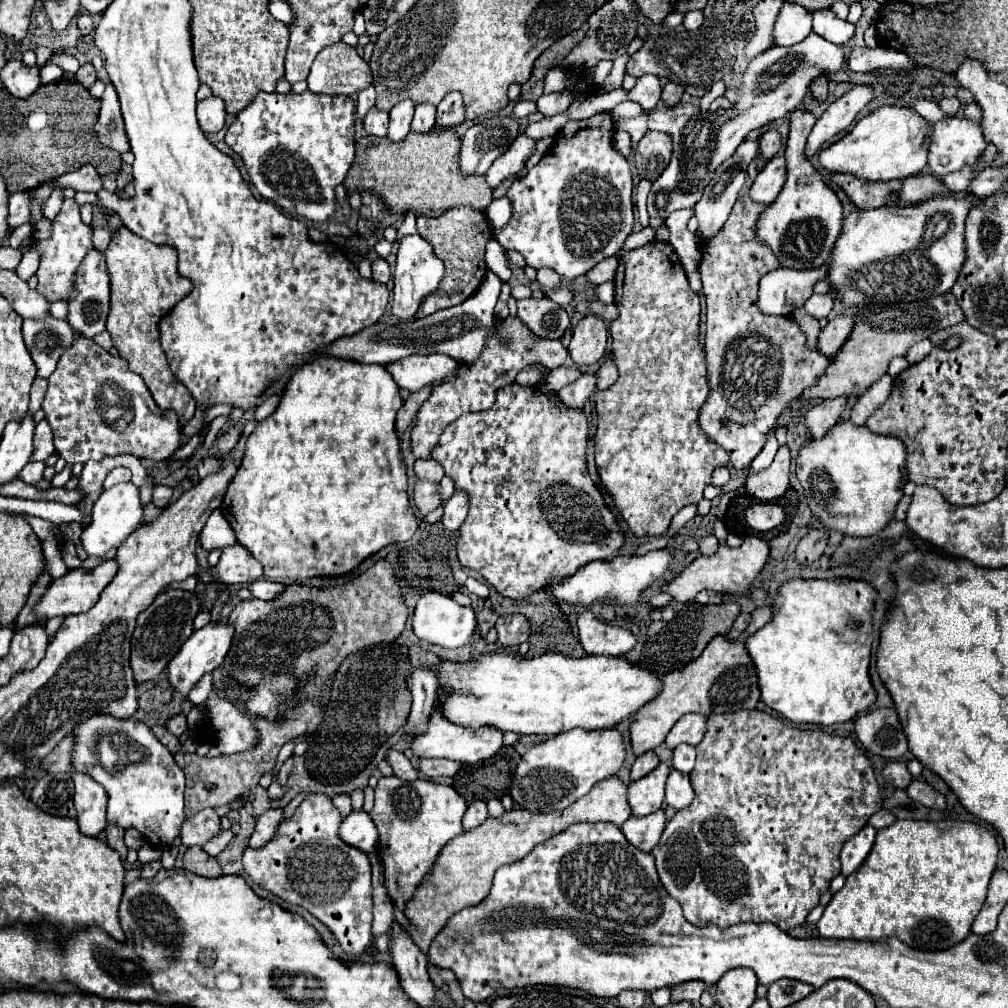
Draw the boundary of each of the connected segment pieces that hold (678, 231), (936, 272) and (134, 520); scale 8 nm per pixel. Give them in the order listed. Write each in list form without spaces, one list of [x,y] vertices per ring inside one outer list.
[[[685,208],[685,210],[677,210],[675,214],[669,214],[669,218],[665,220],[669,228],[669,244],[675,248],[687,274],[695,272],[701,260],[699,238],[687,230],[687,222],[691,216],[693,216],[693,208]]]
[[[941,196],[913,208],[883,206],[851,212],[843,222],[841,236],[837,238],[829,260],[829,282],[833,284],[841,304],[857,306],[869,302],[913,302],[949,292],[965,262],[965,218],[971,206],[971,198]]]
[[[123,482],[109,490],[103,490],[101,496],[97,498],[97,502],[93,502],[91,514],[93,514],[93,522],[83,528],[81,546],[85,548],[85,552],[89,556],[101,556],[109,548],[119,546],[141,524],[143,504],[139,500],[139,488],[133,482]]]

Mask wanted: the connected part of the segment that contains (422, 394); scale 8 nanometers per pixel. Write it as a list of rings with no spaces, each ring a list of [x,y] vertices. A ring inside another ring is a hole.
[[[425,386],[425,390],[411,392],[411,396],[403,402],[403,406],[397,412],[397,434],[405,432],[405,428],[411,424],[411,420],[417,416],[421,404],[429,398],[431,390],[433,390],[433,386]]]

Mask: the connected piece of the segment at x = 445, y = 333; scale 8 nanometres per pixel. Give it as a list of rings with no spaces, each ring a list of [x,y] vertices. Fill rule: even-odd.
[[[487,272],[485,282],[477,288],[477,292],[459,306],[437,310],[431,316],[425,316],[421,320],[409,318],[409,322],[401,322],[401,320],[375,322],[373,326],[359,330],[357,334],[337,338],[337,342],[331,342],[317,354],[341,358],[341,360],[355,360],[361,364],[389,364],[411,354],[441,352],[455,358],[457,362],[473,362],[475,358],[479,358],[487,336],[497,332],[493,326],[493,320],[495,320],[493,308],[499,300],[501,286],[503,286],[501,280],[493,272]]]

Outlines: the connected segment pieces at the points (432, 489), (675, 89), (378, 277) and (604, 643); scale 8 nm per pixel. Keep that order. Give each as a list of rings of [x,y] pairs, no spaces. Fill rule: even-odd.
[[[417,480],[417,484],[415,484],[415,506],[423,516],[427,516],[437,506],[441,506],[439,484],[433,484],[427,480]]]
[[[669,82],[665,88],[663,88],[663,102],[665,106],[677,106],[681,104],[681,94],[683,94],[683,88]]]
[[[377,258],[373,262],[373,282],[381,282],[381,284],[387,284],[389,278],[391,278],[391,270],[389,270],[389,264],[383,260],[383,258]]]
[[[591,610],[579,614],[577,626],[579,642],[587,654],[625,656],[637,644],[637,636],[629,628],[605,624],[597,620]]]

